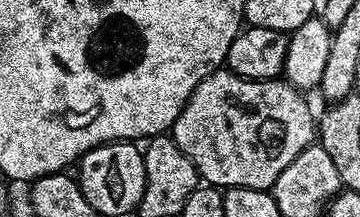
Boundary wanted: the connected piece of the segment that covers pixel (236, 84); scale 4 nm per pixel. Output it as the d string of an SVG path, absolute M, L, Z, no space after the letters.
M221 69L207 75L194 89L170 134L205 184L268 191L278 181L278 173L317 138L314 111L312 115L303 98L307 99L300 88L283 78L243 79Z

